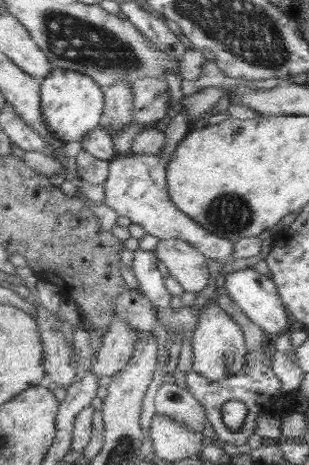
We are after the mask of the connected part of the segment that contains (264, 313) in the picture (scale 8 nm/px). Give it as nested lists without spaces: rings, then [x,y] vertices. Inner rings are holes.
[[[252,267],[232,272],[226,275],[222,281],[235,302],[261,327],[269,338],[273,339],[281,334],[288,334],[289,315],[287,315],[287,308],[272,278],[266,277]]]

